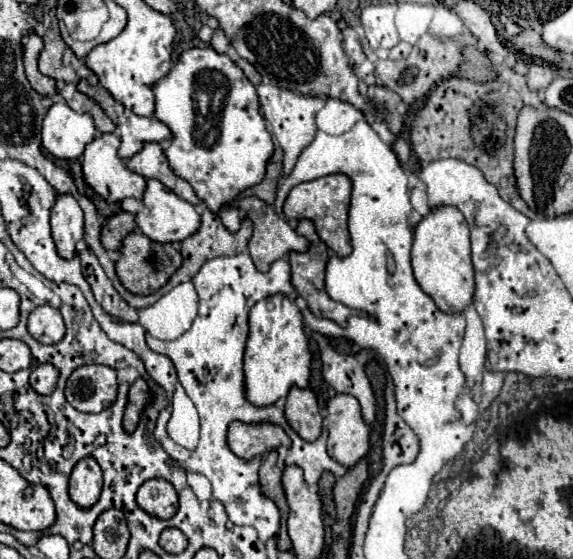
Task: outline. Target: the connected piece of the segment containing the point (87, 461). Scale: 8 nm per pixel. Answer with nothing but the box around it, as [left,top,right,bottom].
[70,457,102,507]

